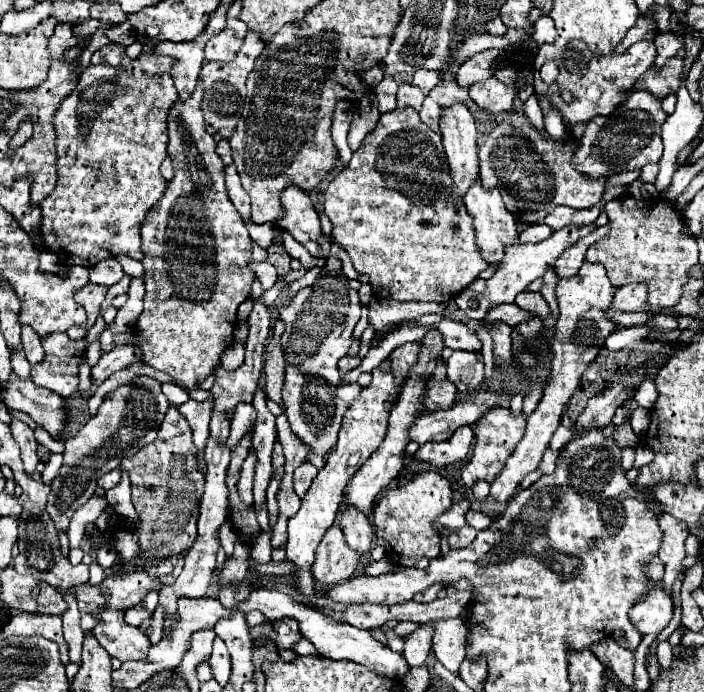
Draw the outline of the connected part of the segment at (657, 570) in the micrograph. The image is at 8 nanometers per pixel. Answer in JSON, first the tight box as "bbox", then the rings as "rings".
{"bbox":[645,558,665,582],"rings":[[[653,558],[653,562],[645,568],[645,572],[649,574],[649,578],[651,578],[653,582],[659,582],[659,580],[663,578],[663,570],[665,570],[665,566],[661,564],[659,558]]]}

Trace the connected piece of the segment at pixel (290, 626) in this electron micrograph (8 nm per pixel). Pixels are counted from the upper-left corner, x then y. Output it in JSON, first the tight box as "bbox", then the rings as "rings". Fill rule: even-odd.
{"bbox":[275,618,303,648],"rings":[[[283,618],[275,622],[277,648],[293,648],[303,636],[299,632],[299,622],[293,618]]]}

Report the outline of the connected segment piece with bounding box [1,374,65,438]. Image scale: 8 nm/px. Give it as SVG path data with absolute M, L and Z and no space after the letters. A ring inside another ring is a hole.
M13 374L1 398L11 410L29 414L35 420L35 424L43 426L53 438L57 438L65 430L63 398L33 384L31 380L21 380L19 376Z

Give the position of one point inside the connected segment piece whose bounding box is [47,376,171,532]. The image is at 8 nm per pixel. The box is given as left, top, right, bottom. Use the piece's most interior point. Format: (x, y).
(129, 418)

